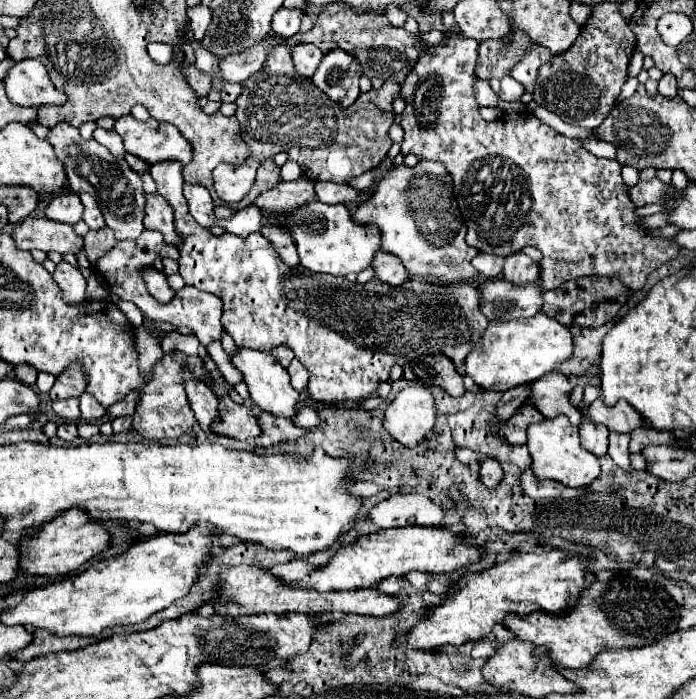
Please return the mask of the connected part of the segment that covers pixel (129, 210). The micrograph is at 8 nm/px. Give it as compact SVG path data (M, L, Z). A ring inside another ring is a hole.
M58 122L56 126L52 126L46 140L52 144L56 156L64 164L70 190L76 194L88 192L96 198L106 224L116 232L116 240L134 240L136 236L140 236L140 232L144 230L144 190L140 176L132 168L128 168L126 160L116 160L114 156L110 156L110 152L94 138L84 140L78 128L66 122Z

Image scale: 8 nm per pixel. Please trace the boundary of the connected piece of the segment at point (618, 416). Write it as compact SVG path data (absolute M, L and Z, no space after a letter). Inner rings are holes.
M602 398L594 400L590 408L580 408L582 416L590 418L592 422L604 424L608 430L614 432L632 432L634 428L640 428L644 424L644 418L640 412L630 408L628 402L620 402L616 406L606 406Z

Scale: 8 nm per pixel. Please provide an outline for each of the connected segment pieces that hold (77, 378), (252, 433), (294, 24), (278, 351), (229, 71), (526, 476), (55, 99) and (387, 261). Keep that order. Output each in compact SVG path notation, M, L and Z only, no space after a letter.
M72 364L66 368L58 378L56 384L50 390L52 400L64 400L72 396L82 396L88 386L88 376L80 364Z
M230 396L218 398L218 412L220 416L212 424L212 432L246 442L252 442L256 436L260 436L258 418L244 404L234 404Z
M280 8L272 20L272 30L282 36L282 38L290 38L294 34L300 32L300 22L302 22L302 12L300 10L288 10L288 8Z
M278 346L278 348L272 350L272 354L274 354L276 360L278 360L282 366L286 366L286 368L288 368L288 364L290 364L292 358L294 358L294 352L292 352L288 346Z
M266 38L260 44L254 44L252 48L248 48L246 52L240 52L236 56L226 56L220 60L218 68L220 68L220 76L226 82L244 82L248 80L248 76L256 74L266 56L268 56L268 44L272 44L272 38Z
M530 468L524 470L520 482L522 482L524 492L530 498L580 498L580 496L588 494L588 488L570 488L560 482L540 480L534 476L534 472Z
M40 60L16 62L4 78L4 84L8 98L20 106L60 106L68 100L66 94L52 84Z
M378 252L376 260L372 262L372 268L376 270L376 278L380 278L392 286L404 284L410 276L408 270L404 268L404 264L400 262L400 258L390 252Z

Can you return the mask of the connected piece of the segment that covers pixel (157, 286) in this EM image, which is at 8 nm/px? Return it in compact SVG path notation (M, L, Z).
M146 268L144 270L144 280L146 280L146 286L150 290L150 294L158 300L158 302L164 302L168 304L172 298L174 298L174 290L168 286L168 280L166 280L166 274L164 272L158 272L154 268Z

